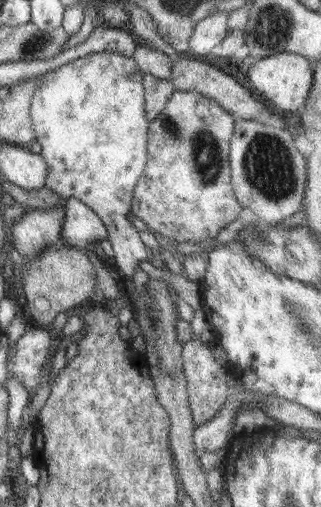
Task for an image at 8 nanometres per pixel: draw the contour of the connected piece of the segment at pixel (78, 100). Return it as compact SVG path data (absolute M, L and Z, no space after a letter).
M114 51L90 53L40 75L42 81L34 89L29 108L34 141L42 146L41 156L48 166L45 187L64 199L78 198L102 219L114 250L116 268L127 282L132 282L140 260L153 262L155 259L154 251L144 244L138 230L128 221L134 187L148 158L149 121L145 116L143 76L133 57Z

